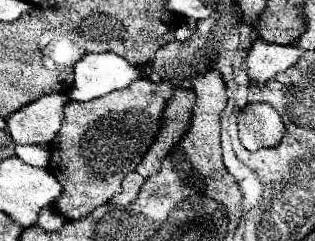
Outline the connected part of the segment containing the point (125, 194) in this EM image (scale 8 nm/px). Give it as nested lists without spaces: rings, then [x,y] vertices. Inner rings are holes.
[[[131,172],[131,174],[125,176],[125,180],[123,180],[123,190],[121,190],[117,196],[113,196],[111,202],[115,202],[115,204],[131,204],[131,202],[137,198],[143,182],[145,182],[143,176],[139,176],[137,172]]]

